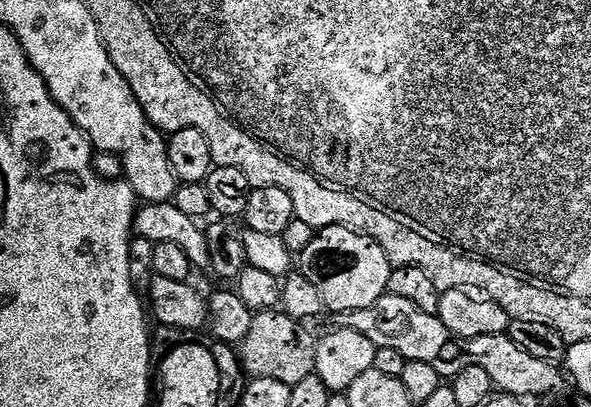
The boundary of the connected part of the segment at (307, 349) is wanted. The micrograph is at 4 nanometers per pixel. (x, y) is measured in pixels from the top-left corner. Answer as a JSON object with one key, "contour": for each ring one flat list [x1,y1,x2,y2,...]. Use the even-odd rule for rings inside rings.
{"contour":[[273,309,253,314,250,331,244,342,239,344,240,359,251,378,270,377,273,381,282,381,282,385,298,385,316,373,317,336,307,331,299,319,292,319,283,310]]}

